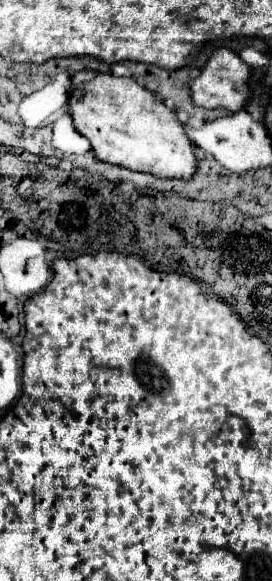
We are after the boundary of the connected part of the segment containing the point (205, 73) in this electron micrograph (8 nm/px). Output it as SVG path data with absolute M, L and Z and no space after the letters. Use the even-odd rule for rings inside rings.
M219 47L211 53L209 61L205 67L201 67L199 77L191 79L189 89L191 89L191 101L199 107L205 109L227 109L227 111L239 111L243 109L245 101L249 99L249 89L247 89L247 79L249 79L249 65L239 59L237 53L231 49Z

